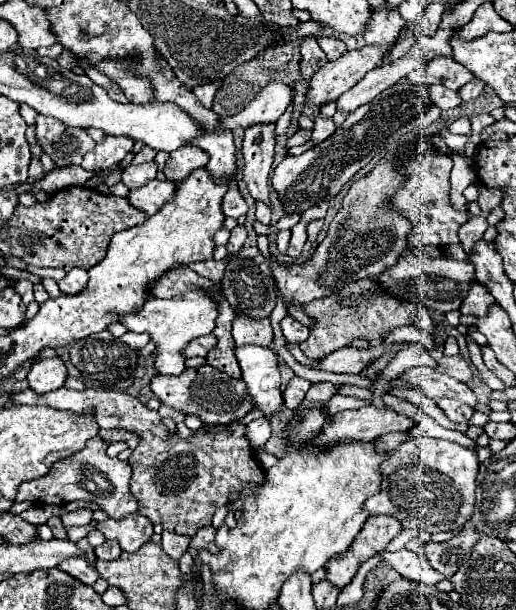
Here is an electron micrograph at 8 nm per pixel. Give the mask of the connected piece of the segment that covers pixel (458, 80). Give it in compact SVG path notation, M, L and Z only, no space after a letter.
M433 58L433 62L429 62L425 68L413 70L407 78L417 86L443 84L451 90L459 90L467 82L475 80L469 70L465 70L465 66L457 64L453 58Z

